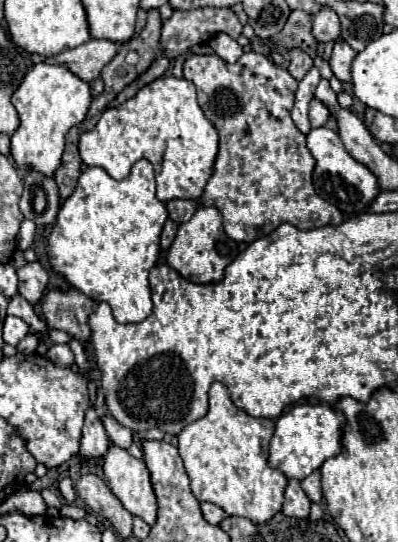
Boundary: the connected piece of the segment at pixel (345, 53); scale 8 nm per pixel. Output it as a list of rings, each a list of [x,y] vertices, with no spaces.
[[[340,41],[334,45],[334,51],[330,55],[330,65],[332,65],[332,73],[342,81],[348,83],[350,79],[350,63],[354,61],[354,55],[358,55],[346,41]]]

